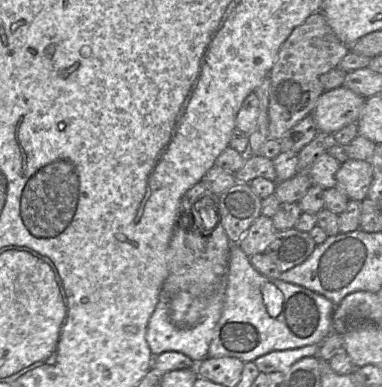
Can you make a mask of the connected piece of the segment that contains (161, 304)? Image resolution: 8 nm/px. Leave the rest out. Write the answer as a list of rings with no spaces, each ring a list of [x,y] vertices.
[[[227,279],[220,284],[218,290],[211,297],[200,322],[190,328],[179,328],[171,322],[169,317],[169,300],[164,291],[161,291],[156,308],[149,319],[146,332],[146,340],[153,356],[156,357],[164,352],[175,351],[185,354],[195,363],[205,359],[214,336],[215,327],[223,311],[226,288]]]

